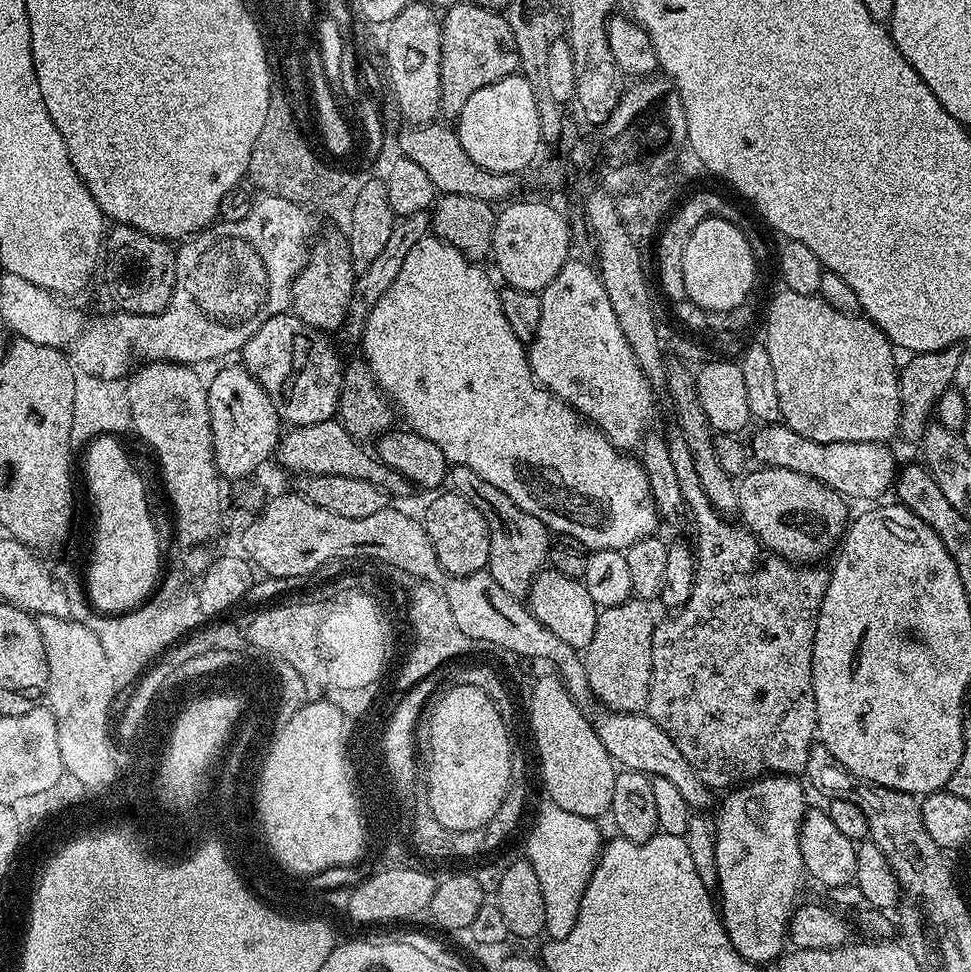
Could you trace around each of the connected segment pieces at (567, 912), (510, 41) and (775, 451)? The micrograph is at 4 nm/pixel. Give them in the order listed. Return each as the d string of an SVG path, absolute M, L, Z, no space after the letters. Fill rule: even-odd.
M551 802L536 812L536 821L528 832L528 859L534 866L534 874L538 874L538 882L542 886L542 898L546 902L546 926L544 932L553 941L566 938L570 930L574 930L574 922L578 920L578 906L582 902L582 894L596 869L596 861L602 851L600 828L595 819L582 814L570 814L570 810L562 810L562 806Z
M458 2L443 13L440 22L442 66L440 67L441 113L459 114L474 90L490 86L519 69L518 50L504 14L474 2Z
M781 422L779 424L766 424L752 436L752 444L750 440L750 448L760 459L761 465L769 468L789 468L790 470L798 470L798 474L806 474L810 478L814 478L818 482L822 482L826 486L830 486L838 495L847 498L849 501L855 500L872 500L875 496L880 496L884 491L893 487L894 481L898 475L898 463L896 464L896 456L888 449L887 443L875 444L874 442L830 442L823 444L822 442L814 442L810 438L802 438L802 434L798 434L794 430L790 430L787 424Z

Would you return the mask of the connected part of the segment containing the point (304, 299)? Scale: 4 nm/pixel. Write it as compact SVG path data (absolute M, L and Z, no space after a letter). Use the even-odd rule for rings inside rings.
M331 234L319 237L320 244L311 247L304 269L292 283L291 311L302 322L320 329L325 334L332 334L335 328L345 326L348 307L352 296L352 287L358 273L352 269L348 242Z

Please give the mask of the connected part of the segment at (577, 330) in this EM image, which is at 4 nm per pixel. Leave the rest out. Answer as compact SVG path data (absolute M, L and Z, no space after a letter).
M569 258L539 298L542 322L526 348L533 376L599 428L614 447L632 450L643 441L648 423L656 416L656 396L627 344L599 272L587 260Z

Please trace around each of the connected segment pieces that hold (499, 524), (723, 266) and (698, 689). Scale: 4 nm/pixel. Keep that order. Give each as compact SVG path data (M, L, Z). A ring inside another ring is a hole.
M453 464L448 469L447 483L451 491L466 498L482 518L486 518L486 526L490 530L490 558L486 571L506 590L506 594L517 598L527 597L534 578L548 564L548 527L534 514L526 514L522 506L518 506L498 486L490 486L486 478L478 478L470 466Z
M717 216L706 218L694 226L686 250L680 252L680 277L684 280L683 295L705 312L734 312L752 292L756 284L756 256L752 244L744 237L745 229Z
M675 426L669 428L669 432L666 432L666 439L668 441L668 449L670 450L670 462L674 462L674 475L678 477L678 487L682 490L685 509L690 513L690 516L692 512L692 520L696 523L696 548L694 544L694 571L690 576L692 581L690 598L686 598L686 602L681 608L675 609L671 614L668 614L668 617L666 617L661 624L659 621L652 630L652 673L650 674L650 694L648 695L646 715L654 722L658 722L658 726L662 726L662 730L666 730L666 734L670 734L670 742L674 742L674 746L678 746L682 758L686 758L686 762L690 762L690 766L696 771L696 777L698 777L703 784L707 784L709 789L717 790L716 788L724 788L723 790L728 790L733 786L743 785L745 782L759 780L761 776L767 776L769 774L799 777L801 773L804 772L804 767L808 761L808 755L818 736L816 731L816 699L814 698L814 686L812 685L812 651L814 650L814 638L816 637L816 627L818 626L818 614L820 613L822 598L826 594L826 586L828 585L828 577L830 575L829 569L827 567L824 568L824 566L801 566L792 563L791 560L780 560L778 564L778 566L780 566L780 576L778 573L772 572L772 564L767 560L769 557L765 555L766 549L764 545L744 527L743 523L735 522L736 524L731 524L731 522L724 517L727 515L721 514L714 505L712 505L710 498L706 494L706 490L702 490L702 482L698 482L698 474L694 470L690 446L686 446L686 438L682 434L682 430Z

